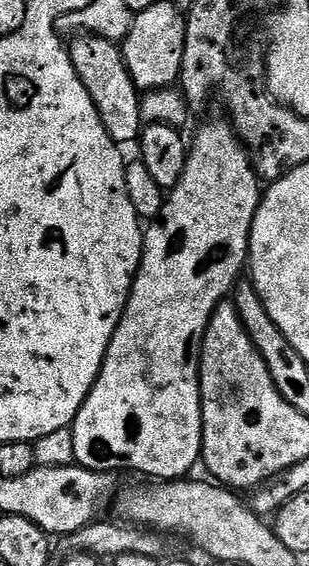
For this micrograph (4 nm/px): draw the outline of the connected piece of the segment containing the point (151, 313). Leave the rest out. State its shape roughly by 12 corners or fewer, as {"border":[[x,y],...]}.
{"border":[[191,138],[71,427],[76,465],[202,461],[201,345],[262,179]]}

